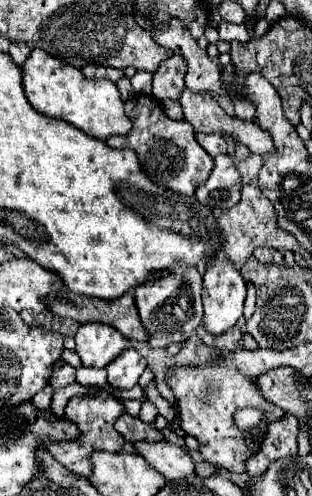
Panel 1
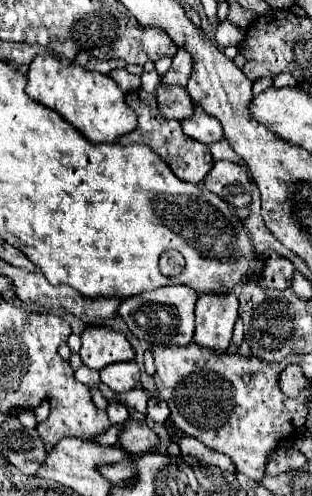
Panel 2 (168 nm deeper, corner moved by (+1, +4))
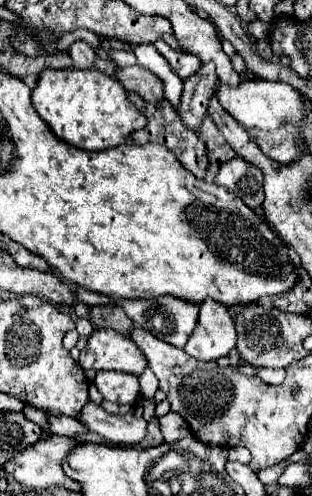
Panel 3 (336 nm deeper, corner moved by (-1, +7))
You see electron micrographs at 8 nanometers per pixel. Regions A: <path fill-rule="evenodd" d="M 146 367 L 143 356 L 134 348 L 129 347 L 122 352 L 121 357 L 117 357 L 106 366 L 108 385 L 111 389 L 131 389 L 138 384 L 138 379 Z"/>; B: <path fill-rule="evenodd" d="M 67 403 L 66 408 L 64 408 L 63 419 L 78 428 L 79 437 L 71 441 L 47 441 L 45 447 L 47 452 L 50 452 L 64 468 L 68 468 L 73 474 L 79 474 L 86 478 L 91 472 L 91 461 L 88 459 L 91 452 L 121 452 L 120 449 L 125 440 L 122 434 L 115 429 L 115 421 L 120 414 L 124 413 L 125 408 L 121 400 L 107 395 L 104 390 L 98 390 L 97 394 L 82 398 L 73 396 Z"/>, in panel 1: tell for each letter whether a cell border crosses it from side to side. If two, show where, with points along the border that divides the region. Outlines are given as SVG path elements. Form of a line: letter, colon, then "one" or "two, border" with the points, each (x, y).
A: one
B: one

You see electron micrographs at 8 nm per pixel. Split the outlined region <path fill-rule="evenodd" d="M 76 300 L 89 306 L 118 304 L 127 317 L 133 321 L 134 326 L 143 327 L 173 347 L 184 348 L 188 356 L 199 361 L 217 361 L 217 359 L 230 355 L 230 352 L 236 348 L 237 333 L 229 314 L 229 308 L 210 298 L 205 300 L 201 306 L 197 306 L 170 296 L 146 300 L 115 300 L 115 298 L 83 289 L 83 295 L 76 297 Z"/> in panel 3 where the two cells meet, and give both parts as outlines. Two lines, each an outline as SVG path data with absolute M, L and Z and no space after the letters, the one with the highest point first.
M83 289L83 295L76 297L76 300L89 306L118 304L127 317L133 321L134 326L143 327L143 329L152 333L161 341L166 341L166 343L178 348L185 348L185 344L188 338L191 337L199 320L200 306L170 296L146 300L115 300L115 298L106 297L106 295L101 295L100 293L91 293L91 291Z
M208 298L200 306L199 320L184 351L199 361L217 361L236 348L235 324L226 305Z

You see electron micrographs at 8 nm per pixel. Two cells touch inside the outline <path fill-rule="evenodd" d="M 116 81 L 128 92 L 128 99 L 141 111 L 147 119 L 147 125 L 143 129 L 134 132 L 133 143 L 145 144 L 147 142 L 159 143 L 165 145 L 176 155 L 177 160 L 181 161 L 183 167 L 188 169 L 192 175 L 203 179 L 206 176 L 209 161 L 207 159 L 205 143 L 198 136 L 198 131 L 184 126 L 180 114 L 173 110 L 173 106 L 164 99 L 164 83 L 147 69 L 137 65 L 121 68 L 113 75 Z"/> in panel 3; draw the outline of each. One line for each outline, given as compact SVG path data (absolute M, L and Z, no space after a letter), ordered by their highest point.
M138 64L125 68L117 66L113 76L126 92L137 93L147 103L158 106L164 98L164 83Z
M128 92L128 99L130 99L131 103L133 103L133 105L137 107L137 110L141 111L147 119L147 125L145 125L143 129L134 132L133 143L145 144L147 142L153 142L165 145L167 149L170 149L171 152L176 155L177 160L181 161L185 169L188 169L195 177L203 179L206 176L207 168L210 163L207 159L205 143L199 138L198 131L184 126L180 114L177 114L176 111L173 110L173 106L167 99L163 98L158 106L147 103L147 101L139 98L137 93Z

